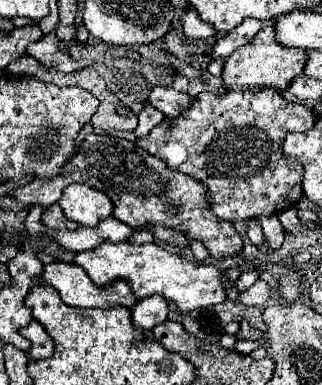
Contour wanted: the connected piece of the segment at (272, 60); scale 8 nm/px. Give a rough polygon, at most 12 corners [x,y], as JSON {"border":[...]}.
{"border":[[270,22],[228,56],[222,86],[284,92],[306,54],[282,50]]}

